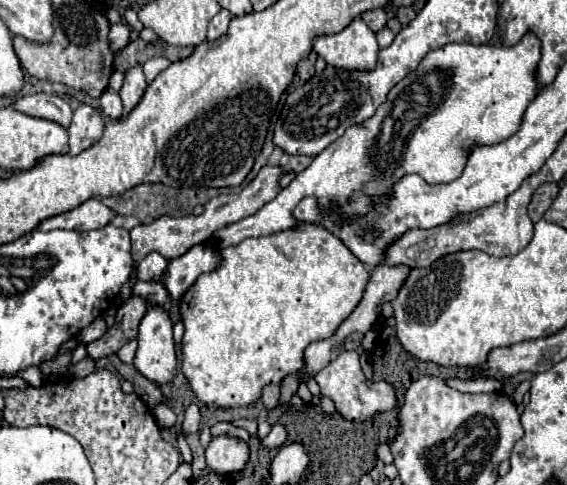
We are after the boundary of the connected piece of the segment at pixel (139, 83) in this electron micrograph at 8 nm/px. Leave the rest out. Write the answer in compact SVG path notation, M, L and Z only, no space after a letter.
M140 65L126 71L126 81L124 81L122 89L120 89L120 97L122 97L122 103L124 103L122 117L126 117L140 103L146 87L148 87L148 83L144 79L144 73L142 73Z

